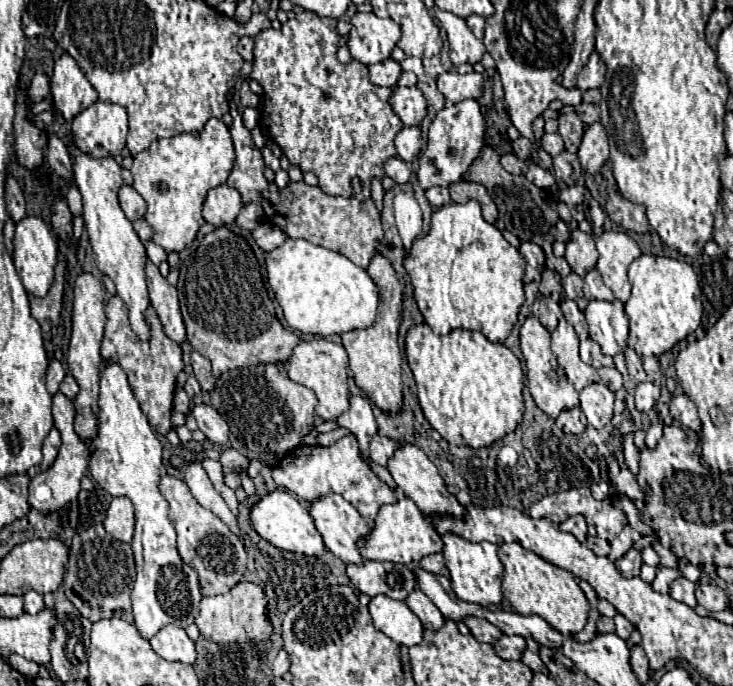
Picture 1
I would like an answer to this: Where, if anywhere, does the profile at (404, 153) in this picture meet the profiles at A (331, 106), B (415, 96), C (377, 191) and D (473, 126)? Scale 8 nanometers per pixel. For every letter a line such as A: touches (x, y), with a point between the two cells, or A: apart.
A: touches (394, 142)
B: touches (412, 126)
C: apart
D: touches (422, 148)

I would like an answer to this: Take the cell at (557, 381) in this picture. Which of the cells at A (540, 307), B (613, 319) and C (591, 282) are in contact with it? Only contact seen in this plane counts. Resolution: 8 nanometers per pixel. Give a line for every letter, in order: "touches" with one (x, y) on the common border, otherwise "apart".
A: touches (540, 322)
B: apart
C: apart

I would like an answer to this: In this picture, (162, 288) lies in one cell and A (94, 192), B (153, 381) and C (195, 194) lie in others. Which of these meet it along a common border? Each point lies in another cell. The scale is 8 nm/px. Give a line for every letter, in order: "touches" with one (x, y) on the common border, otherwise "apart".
A: touches (146, 283)
B: touches (162, 327)
C: apart

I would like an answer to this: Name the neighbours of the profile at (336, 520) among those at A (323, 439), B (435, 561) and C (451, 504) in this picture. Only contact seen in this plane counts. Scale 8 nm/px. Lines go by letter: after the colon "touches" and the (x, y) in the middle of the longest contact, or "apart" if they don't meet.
A: apart
B: apart
C: apart

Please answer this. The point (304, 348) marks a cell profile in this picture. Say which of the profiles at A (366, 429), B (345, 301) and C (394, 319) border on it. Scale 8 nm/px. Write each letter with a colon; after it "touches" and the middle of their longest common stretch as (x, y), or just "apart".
A: touches (346, 410)
B: touches (325, 337)
C: touches (347, 356)

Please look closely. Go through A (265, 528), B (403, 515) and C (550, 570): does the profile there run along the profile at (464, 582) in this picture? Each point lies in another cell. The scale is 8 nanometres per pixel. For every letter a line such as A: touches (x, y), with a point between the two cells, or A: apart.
A: apart
B: touches (443, 543)
C: touches (503, 571)

